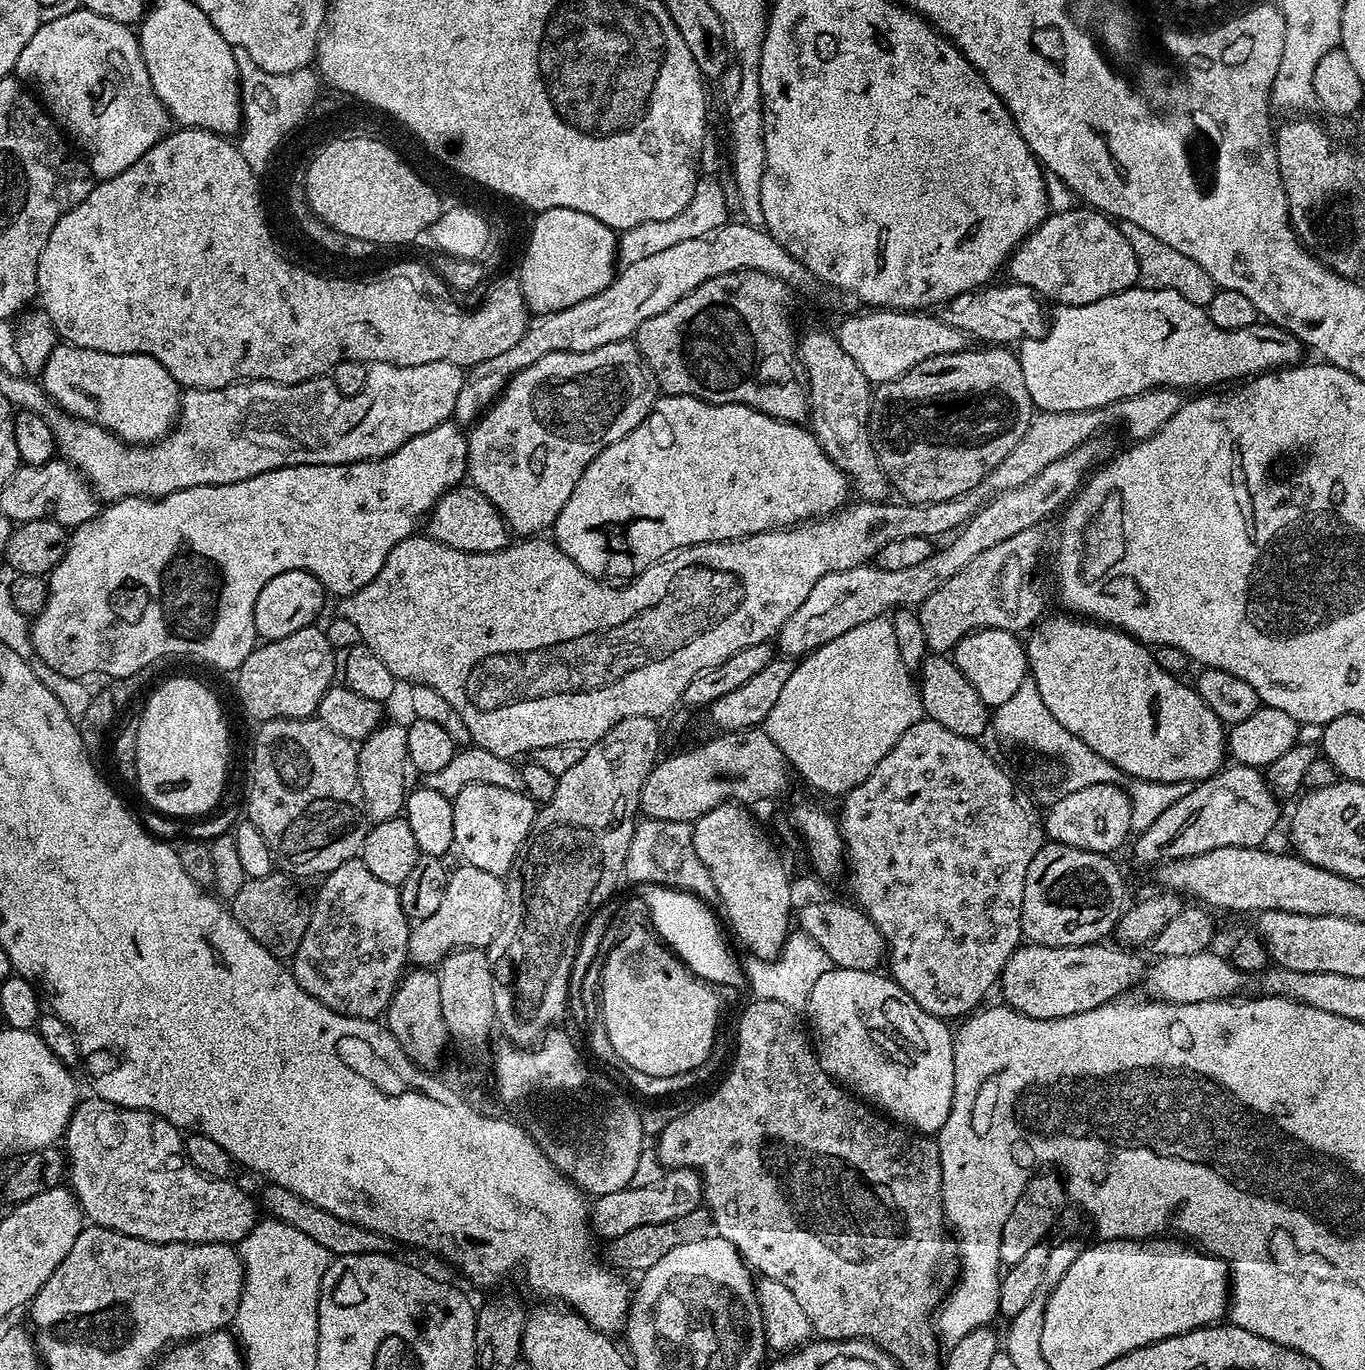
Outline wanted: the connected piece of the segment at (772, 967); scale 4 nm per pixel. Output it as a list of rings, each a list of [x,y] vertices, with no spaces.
[[[792,930],[788,933],[788,941],[774,960],[760,960],[757,956],[749,955],[748,961],[743,961],[743,970],[747,980],[747,991],[758,1000],[782,1002],[794,1013],[800,1014],[808,1007],[810,990],[814,990],[814,982],[822,978],[834,965],[826,958],[826,950],[814,942],[805,932]]]

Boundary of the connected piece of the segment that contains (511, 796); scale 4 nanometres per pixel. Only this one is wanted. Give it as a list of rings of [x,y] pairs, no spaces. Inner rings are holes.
[[[466,786],[452,800],[454,810],[454,848],[465,864],[489,871],[498,877],[511,872],[532,824],[537,805],[523,791],[502,790],[502,786]]]

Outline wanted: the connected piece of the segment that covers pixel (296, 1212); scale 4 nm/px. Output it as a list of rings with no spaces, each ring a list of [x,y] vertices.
[[[271,1182],[265,1183],[263,1186],[265,1187],[264,1193],[258,1196],[263,1211],[265,1208],[268,1211],[265,1213],[273,1220],[280,1220],[286,1226],[294,1226],[294,1230],[302,1230],[302,1234],[314,1238],[314,1242],[318,1242],[318,1246],[326,1246],[326,1250],[332,1257],[349,1256],[350,1254],[378,1254],[379,1252],[388,1254],[393,1251],[393,1241],[389,1240],[387,1236],[378,1234],[374,1230],[366,1230],[354,1222],[346,1222],[342,1218],[330,1214],[330,1210],[322,1210],[318,1206],[314,1206],[314,1202],[306,1202],[306,1198],[298,1198],[298,1194],[294,1194],[282,1186]]]

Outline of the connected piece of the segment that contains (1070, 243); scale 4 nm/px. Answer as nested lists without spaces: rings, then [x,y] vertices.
[[[1074,206],[1065,212],[1052,212],[1044,217],[1044,220],[1023,242],[1016,247],[1015,252],[1008,258],[1006,272],[1009,272],[1011,279],[1022,286],[1030,286],[1036,291],[1037,296],[1045,301],[1053,300],[1056,306],[1086,306],[1090,302],[1098,302],[1098,298],[1106,298],[1110,294],[1118,294],[1122,290],[1130,290],[1137,287],[1140,275],[1138,274],[1138,258],[1134,258],[1134,248],[1126,238],[1121,225],[1111,216],[1104,215],[1103,212],[1096,211],[1095,208],[1087,206]]]

